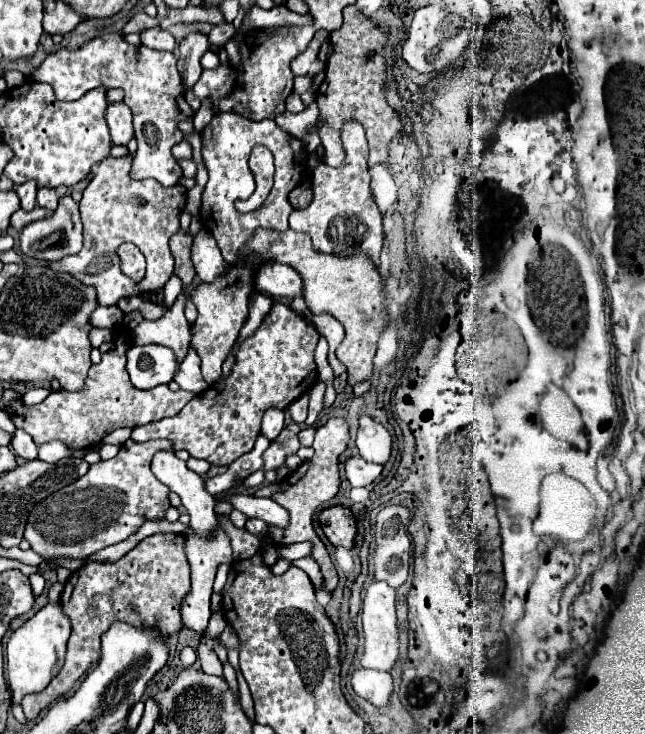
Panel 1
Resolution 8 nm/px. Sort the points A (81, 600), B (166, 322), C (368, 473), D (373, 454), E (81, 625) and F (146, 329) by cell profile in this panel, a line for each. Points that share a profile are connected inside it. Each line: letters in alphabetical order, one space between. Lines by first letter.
A E
B F
C
D

